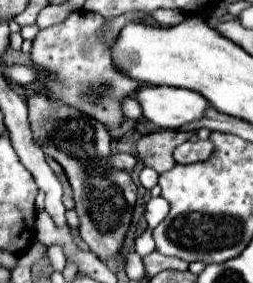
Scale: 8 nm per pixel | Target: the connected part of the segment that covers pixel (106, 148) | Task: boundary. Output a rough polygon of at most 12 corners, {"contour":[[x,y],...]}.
{"contour":[[36,92],[30,128],[66,172],[80,236],[120,254],[136,184],[110,170],[110,132]]}

